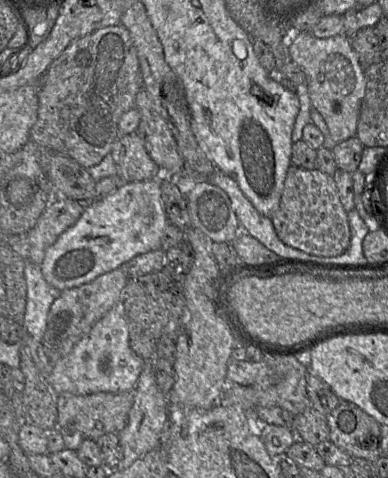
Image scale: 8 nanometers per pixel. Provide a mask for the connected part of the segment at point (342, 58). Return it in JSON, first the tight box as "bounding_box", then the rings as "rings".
{"bounding_box":[289,32,365,144],"rings":[[[309,32],[292,33],[289,37],[289,55],[306,75],[312,108],[323,117],[332,141],[337,144],[356,136],[365,95],[365,77],[359,58],[350,45],[350,38],[336,35],[320,39]]]}

